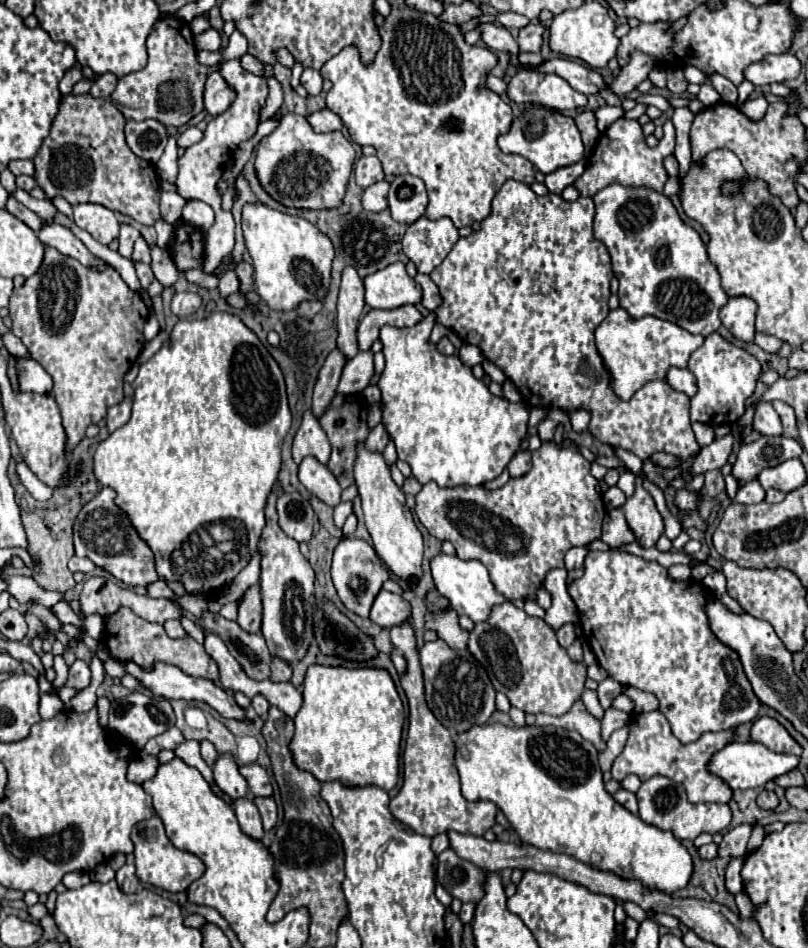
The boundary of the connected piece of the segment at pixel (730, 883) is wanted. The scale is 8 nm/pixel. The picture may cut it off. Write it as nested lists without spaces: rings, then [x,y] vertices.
[[[744,857],[733,858],[729,862],[729,866],[727,866],[727,876],[725,876],[727,882],[725,882],[725,886],[727,886],[727,890],[731,894],[737,894],[743,888],[743,884],[741,884],[741,868],[743,868],[744,859]]]

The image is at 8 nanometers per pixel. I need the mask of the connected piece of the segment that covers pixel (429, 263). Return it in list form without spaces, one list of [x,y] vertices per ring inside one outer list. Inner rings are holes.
[[[421,216],[407,226],[407,232],[403,236],[403,252],[411,262],[415,262],[421,274],[429,274],[435,266],[443,262],[457,240],[457,228],[449,218],[433,222]]]

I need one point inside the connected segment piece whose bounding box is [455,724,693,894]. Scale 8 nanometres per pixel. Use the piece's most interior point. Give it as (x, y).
(547, 781)

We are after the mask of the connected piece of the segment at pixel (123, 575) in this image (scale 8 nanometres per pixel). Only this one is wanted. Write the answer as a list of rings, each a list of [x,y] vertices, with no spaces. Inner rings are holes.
[[[103,488],[89,504],[85,504],[85,508],[81,508],[73,524],[75,554],[93,560],[95,566],[107,570],[127,586],[145,586],[153,580],[159,580],[153,564],[153,552],[137,536],[127,514],[121,512],[121,508],[117,508],[113,500],[115,500],[115,492],[111,488]],[[117,532],[119,532],[119,540],[117,540]]]

